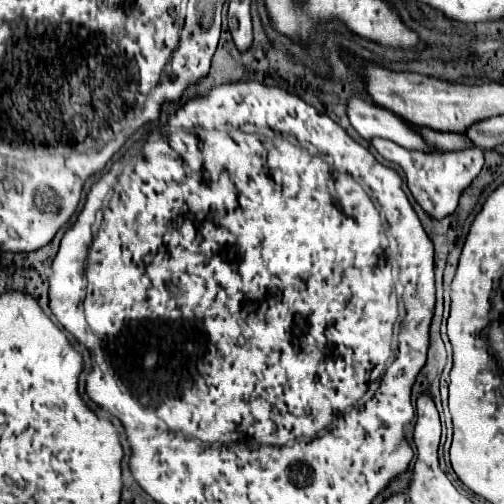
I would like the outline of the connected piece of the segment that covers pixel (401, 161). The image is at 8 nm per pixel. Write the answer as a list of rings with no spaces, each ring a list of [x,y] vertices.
[[[373,138],[369,142],[385,160],[403,168],[407,186],[409,186],[413,198],[433,218],[443,218],[457,208],[461,192],[471,184],[471,180],[481,172],[481,166],[483,166],[483,150],[479,150],[479,148],[443,154],[443,152],[407,150],[399,144],[395,144],[393,140],[385,140],[385,138]]]

